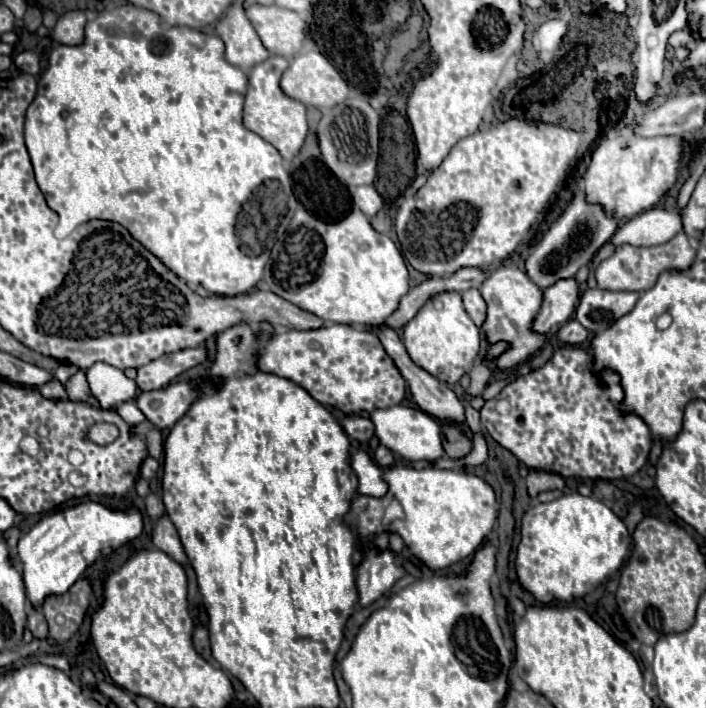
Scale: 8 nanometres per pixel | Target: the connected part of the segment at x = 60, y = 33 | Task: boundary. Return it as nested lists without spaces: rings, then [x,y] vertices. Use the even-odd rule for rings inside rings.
[[[66,11],[56,27],[54,27],[54,41],[64,43],[64,45],[80,45],[84,39],[84,25],[86,25],[86,15],[82,11]]]

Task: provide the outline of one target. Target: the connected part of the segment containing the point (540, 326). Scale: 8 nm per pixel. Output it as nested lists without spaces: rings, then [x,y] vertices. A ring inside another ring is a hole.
[[[574,277],[560,279],[552,287],[544,289],[544,301],[540,313],[534,319],[534,331],[548,333],[552,327],[566,323],[578,301],[578,283]]]

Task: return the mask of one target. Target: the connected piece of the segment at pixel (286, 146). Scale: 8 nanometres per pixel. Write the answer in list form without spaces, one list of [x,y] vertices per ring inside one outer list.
[[[272,55],[270,59],[280,59],[280,61],[262,61],[256,67],[252,67],[252,71],[248,73],[250,83],[244,103],[244,127],[248,127],[250,131],[266,139],[270,145],[274,145],[284,161],[292,161],[294,155],[300,151],[308,133],[306,107],[300,101],[286,97],[280,89],[280,77],[288,67],[288,61],[284,61],[284,57],[278,55]]]

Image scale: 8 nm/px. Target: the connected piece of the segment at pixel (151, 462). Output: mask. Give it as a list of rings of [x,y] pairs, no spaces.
[[[150,455],[142,461],[142,469],[140,469],[140,475],[144,477],[144,479],[152,479],[154,475],[156,475],[156,471],[158,471],[158,461],[156,459],[152,459]]]

